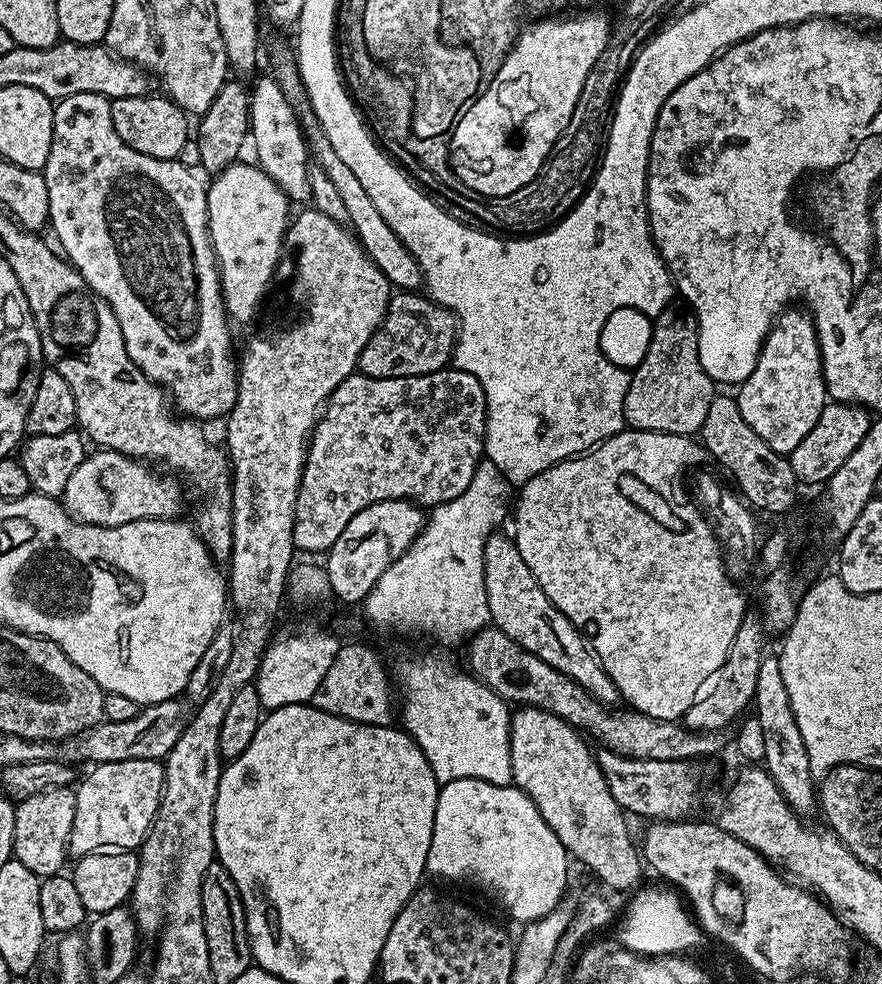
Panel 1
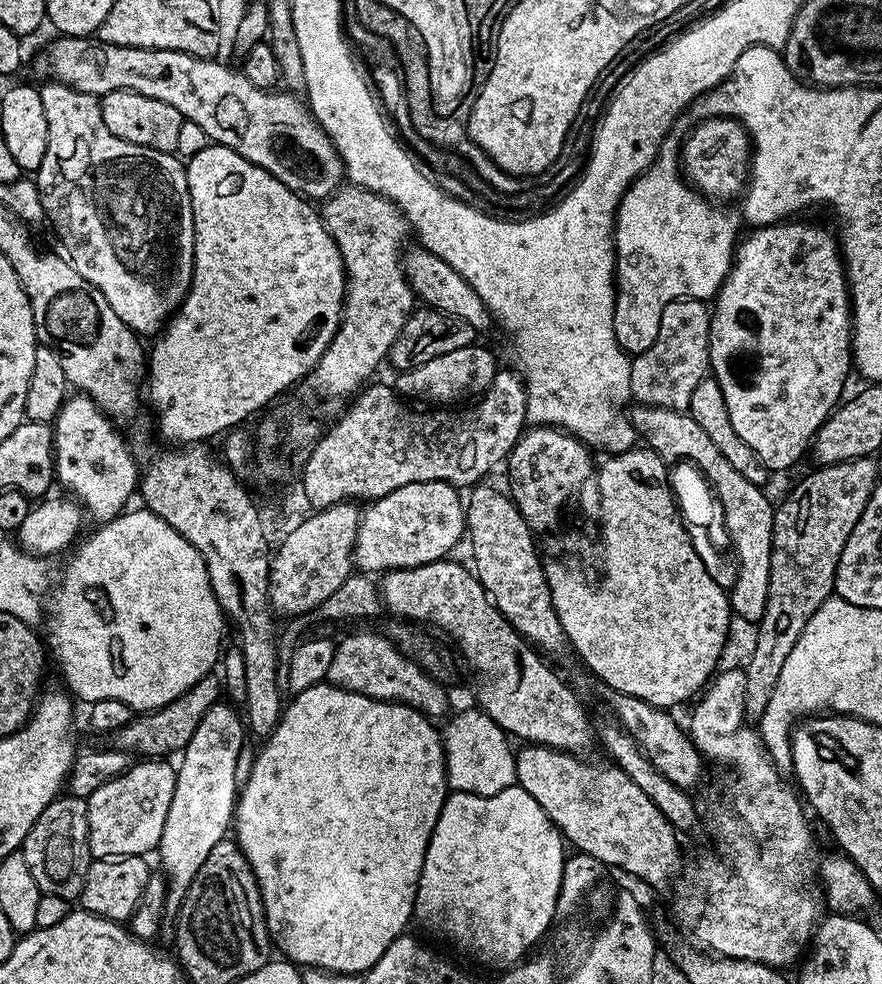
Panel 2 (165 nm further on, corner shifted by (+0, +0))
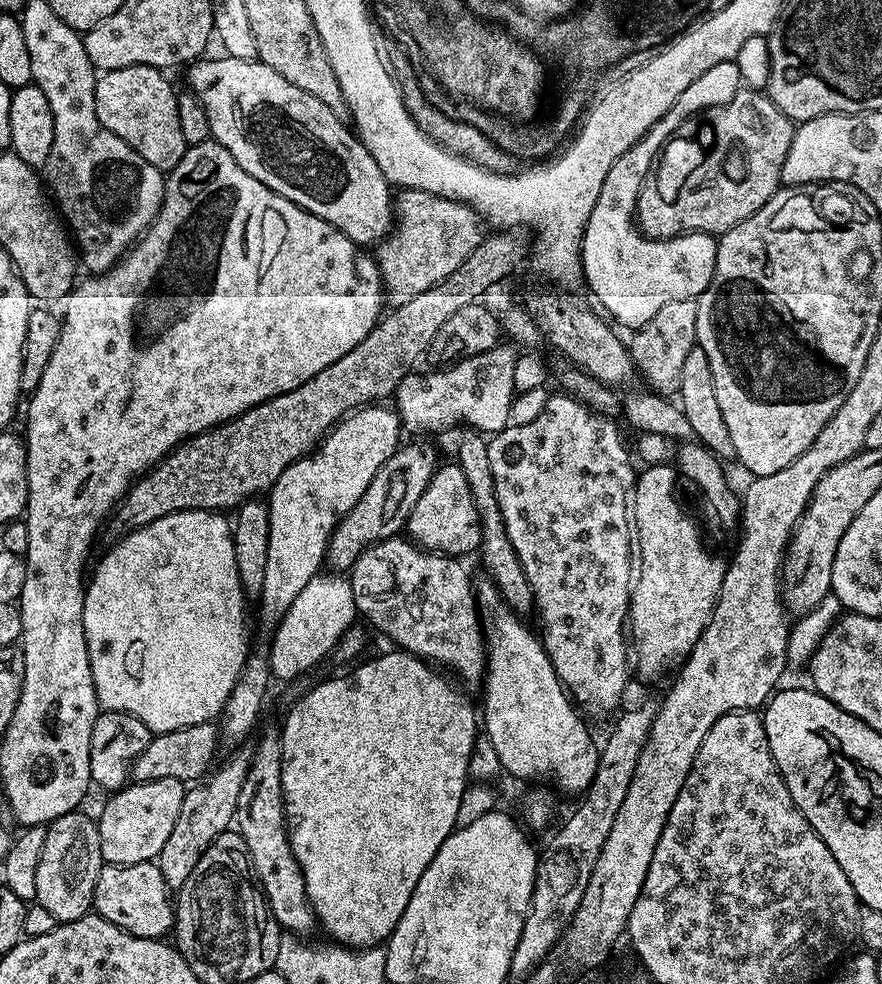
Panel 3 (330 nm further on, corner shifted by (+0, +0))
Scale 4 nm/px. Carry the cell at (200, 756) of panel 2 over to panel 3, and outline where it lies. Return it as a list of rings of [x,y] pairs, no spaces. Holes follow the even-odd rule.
[[[365,406],[349,412],[318,447],[300,460],[296,460],[274,482],[267,493],[266,503],[270,510],[270,547],[266,553],[266,578],[262,582],[260,604],[260,640],[251,645],[244,669],[240,672],[230,698],[224,704],[218,727],[226,745],[240,746],[248,739],[260,711],[264,708],[264,695],[268,683],[273,683],[271,639],[280,623],[286,618],[294,598],[306,590],[315,576],[321,575],[326,564],[328,544],[332,532],[340,520],[354,510],[355,504],[378,470],[401,447],[401,418],[388,406]]]

